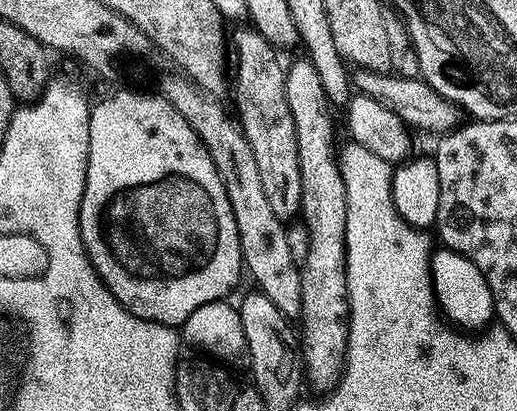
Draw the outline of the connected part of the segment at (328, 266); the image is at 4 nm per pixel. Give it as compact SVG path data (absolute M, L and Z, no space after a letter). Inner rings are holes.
M307 57L296 59L292 64L288 63L285 70L285 93L286 102L290 107L290 114L294 123L294 134L297 138L298 151L298 168L301 170L301 189L302 201L300 202L300 215L302 216L303 224L308 228L309 232L309 252L305 263L300 272L302 277L302 307L303 313L301 315L302 324L304 323L304 335L302 331L302 366L306 376L307 386L312 386L316 393L327 393L333 391L336 387L336 382L340 380L340 376L344 373L344 354L348 351L348 282L346 281L346 185L342 177L341 160L338 158L338 145L336 149L336 127L332 124L332 115L330 104L323 92L321 78L318 77L318 72Z

